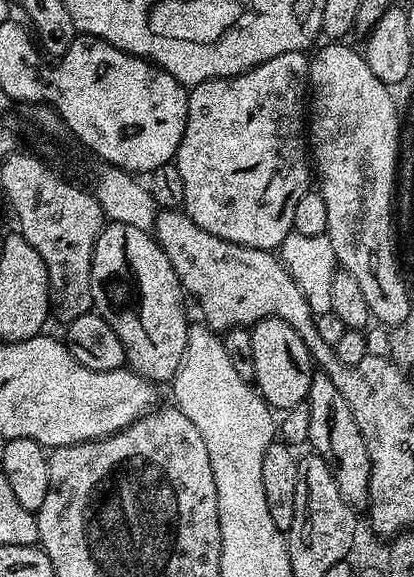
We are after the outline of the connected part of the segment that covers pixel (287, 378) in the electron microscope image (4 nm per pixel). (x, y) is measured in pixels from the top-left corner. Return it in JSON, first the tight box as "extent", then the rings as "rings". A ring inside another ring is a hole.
{"extent":[251,319,315,413],"rings":[[[264,319],[251,328],[251,346],[255,348],[255,387],[270,408],[284,413],[309,398],[315,364],[307,345],[282,319]]]}

